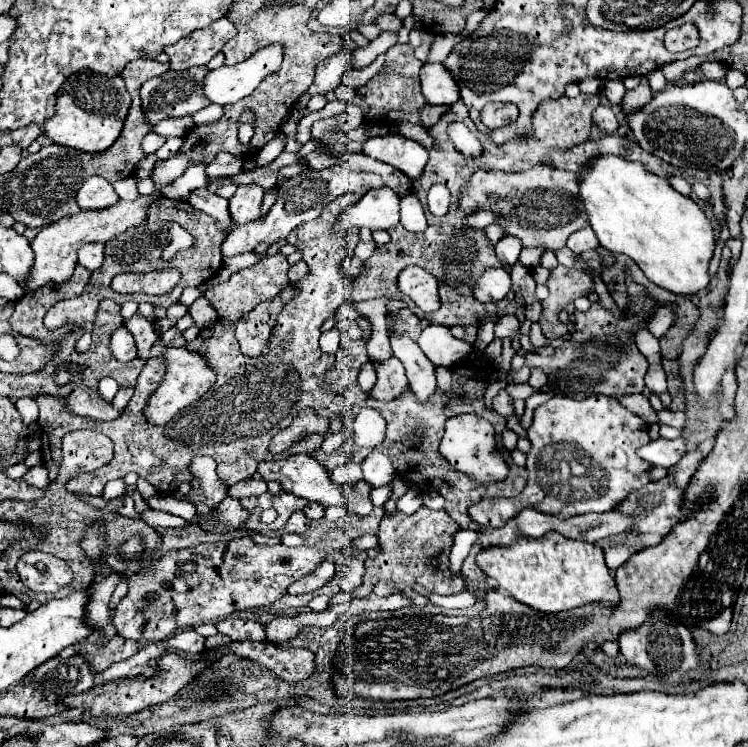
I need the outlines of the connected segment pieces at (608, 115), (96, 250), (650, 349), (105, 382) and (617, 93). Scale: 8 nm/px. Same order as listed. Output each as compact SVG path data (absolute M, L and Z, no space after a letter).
M601 104L601 106L597 106L597 108L593 110L593 124L599 126L603 132L609 132L609 134L615 132L617 126L619 126L613 108L609 108L609 106L605 106L605 104Z
M91 242L91 244L85 244L81 250L79 250L79 264L85 266L87 270L95 270L103 264L103 250L105 250L105 244L103 242Z
M639 330L637 332L637 348L645 354L649 366L655 366L655 364L661 364L661 352L659 352L659 340L647 330Z
M103 378L101 382L99 382L99 394L103 396L103 400L107 402L107 400L113 400L113 396L117 394L117 390L119 390L119 386L115 384L115 380L111 380L111 378Z
M605 80L603 94L613 106L619 106L623 102L623 96L625 96L625 86L623 86L623 82L617 82L617 80Z

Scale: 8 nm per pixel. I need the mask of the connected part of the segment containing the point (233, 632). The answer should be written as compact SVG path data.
M227 618L217 622L217 630L221 634L231 636L231 640L253 640L253 642L263 642L263 626L257 620L237 620L237 618Z

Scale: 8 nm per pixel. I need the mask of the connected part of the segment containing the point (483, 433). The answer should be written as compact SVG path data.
M459 414L447 420L445 424L445 436L441 440L441 452L449 452L449 462L455 466L459 472L465 472L473 476L479 482L489 482L489 480L503 480L507 476L507 464L499 456L493 440L495 432L493 426L475 414Z

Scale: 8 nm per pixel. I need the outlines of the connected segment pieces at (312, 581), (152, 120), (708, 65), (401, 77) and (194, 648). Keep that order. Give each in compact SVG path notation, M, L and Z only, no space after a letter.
M325 560L323 564L319 564L319 568L315 568L315 572L311 572L311 576L307 576L307 578L297 580L295 584L291 584L289 594L315 592L315 590L319 590L321 586L325 586L333 578L333 572L335 572L335 564L329 562L329 560Z
M193 66L193 68L183 70L183 72L167 70L161 76L149 78L141 86L141 106L143 106L143 112L147 116L147 122L151 126L155 126L157 122L161 122L165 118L189 116L189 114L195 114L197 110L205 108L209 104L209 100L203 100L203 96L199 96L199 84L203 82L203 76L207 70L209 70L207 66Z
M703 62L703 64L699 64L697 68L693 68L695 72L703 72L707 78L711 78L711 80L723 80L725 78L725 70L727 68L723 68L719 62Z
M395 44L393 48L387 50L385 54L385 64L389 66L389 76L375 76L371 78L363 88L359 88L355 94L367 102L367 106L371 110L379 110L383 112L395 112L397 116L383 116L387 122L397 122L397 120L411 120L411 122L419 122L419 106L425 104L423 94L421 94L421 86L419 86L419 70L423 66L423 62L419 62L413 56L413 48L409 44Z
M185 630L185 632L177 632L175 636L171 636L167 640L167 646L195 656L195 654L201 654L205 650L205 638L199 636L195 630Z

